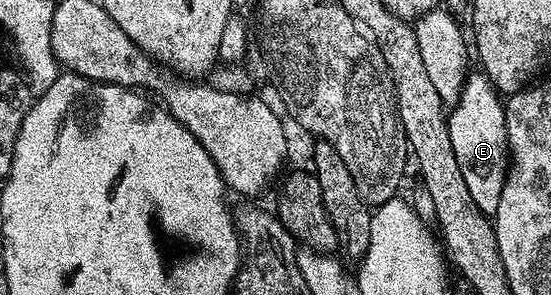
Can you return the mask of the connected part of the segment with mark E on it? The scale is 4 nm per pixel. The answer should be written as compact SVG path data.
M469 73L460 98L455 106L451 107L447 119L450 144L454 144L454 156L458 160L458 168L462 168L466 188L481 212L494 216L502 200L502 188L508 179L510 155L504 102L487 74Z

